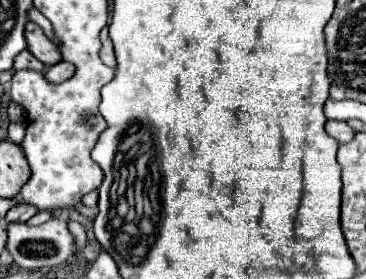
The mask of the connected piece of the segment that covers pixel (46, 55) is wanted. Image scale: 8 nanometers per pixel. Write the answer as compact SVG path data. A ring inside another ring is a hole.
M32 22L26 24L26 42L28 42L28 50L30 50L40 62L44 62L46 66L52 66L52 64L60 62L62 56L60 56L56 44L46 38L46 34L42 32L40 26L36 26L36 24L32 24Z

